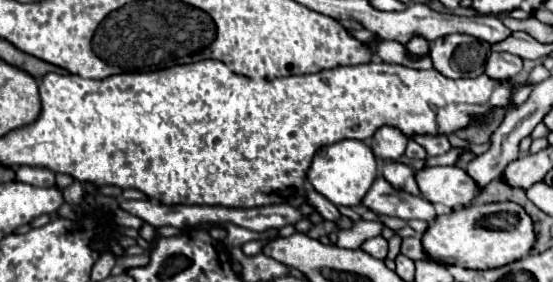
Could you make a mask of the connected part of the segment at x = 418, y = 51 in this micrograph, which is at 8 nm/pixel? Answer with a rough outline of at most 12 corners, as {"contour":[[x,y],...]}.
{"contour":[[415,35],[405,43],[409,57],[429,55],[425,37]]}

